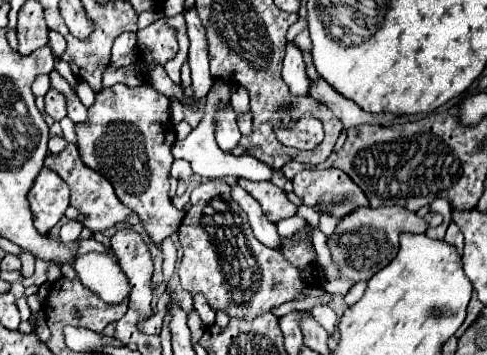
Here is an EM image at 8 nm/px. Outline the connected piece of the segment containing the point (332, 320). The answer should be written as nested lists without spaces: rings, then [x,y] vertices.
[[[317,305],[317,307],[311,309],[311,313],[313,313],[313,318],[317,319],[329,333],[335,333],[335,331],[337,331],[339,317],[337,317],[337,313],[335,313],[331,307],[327,307],[327,305]]]

